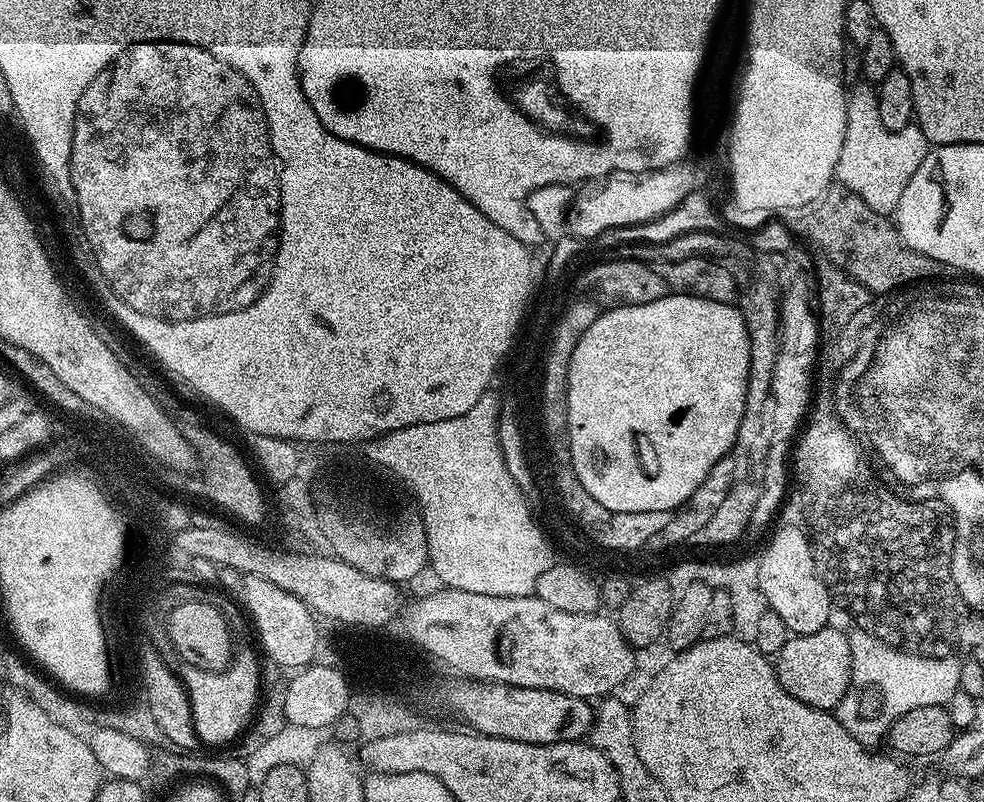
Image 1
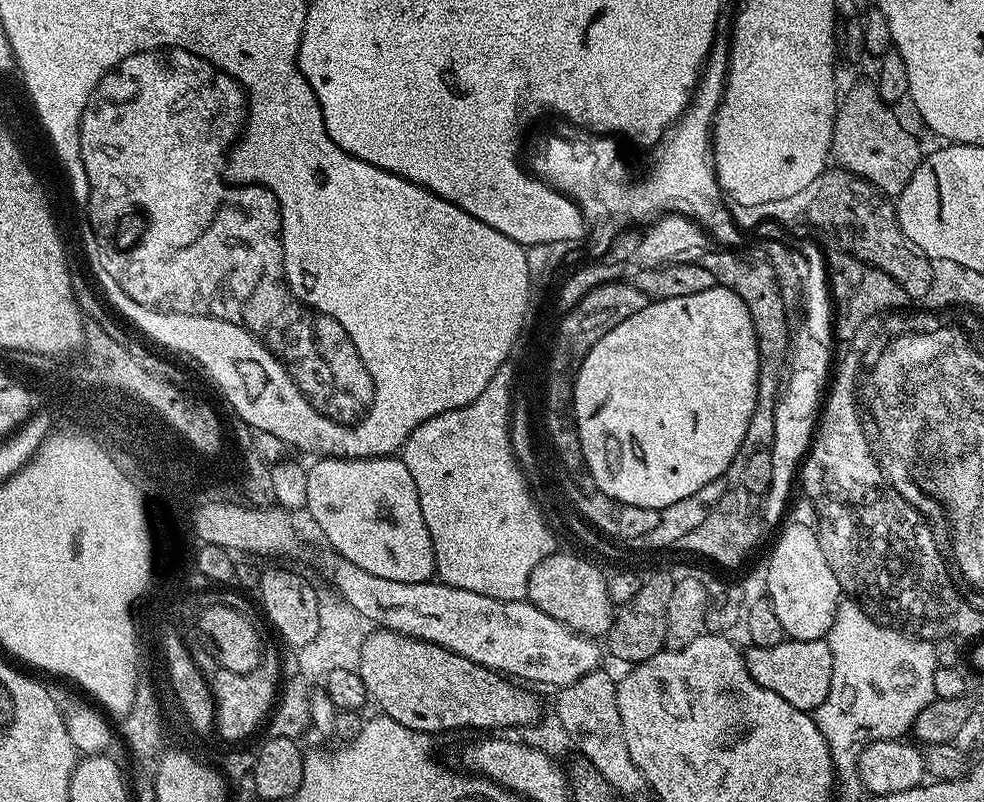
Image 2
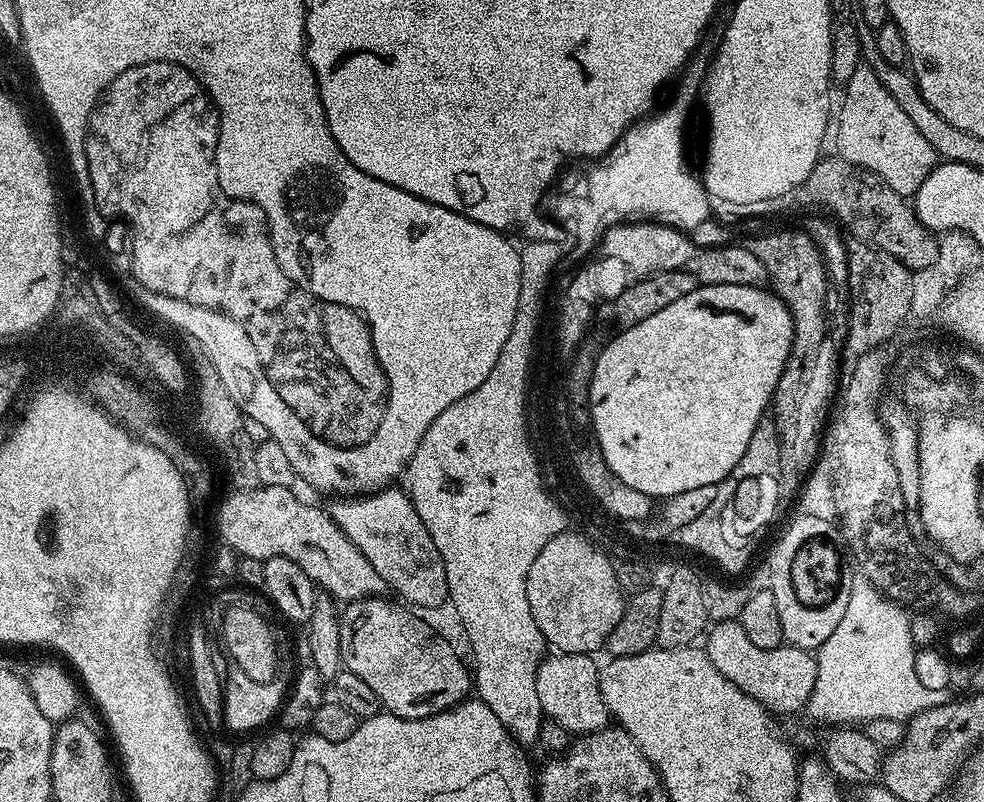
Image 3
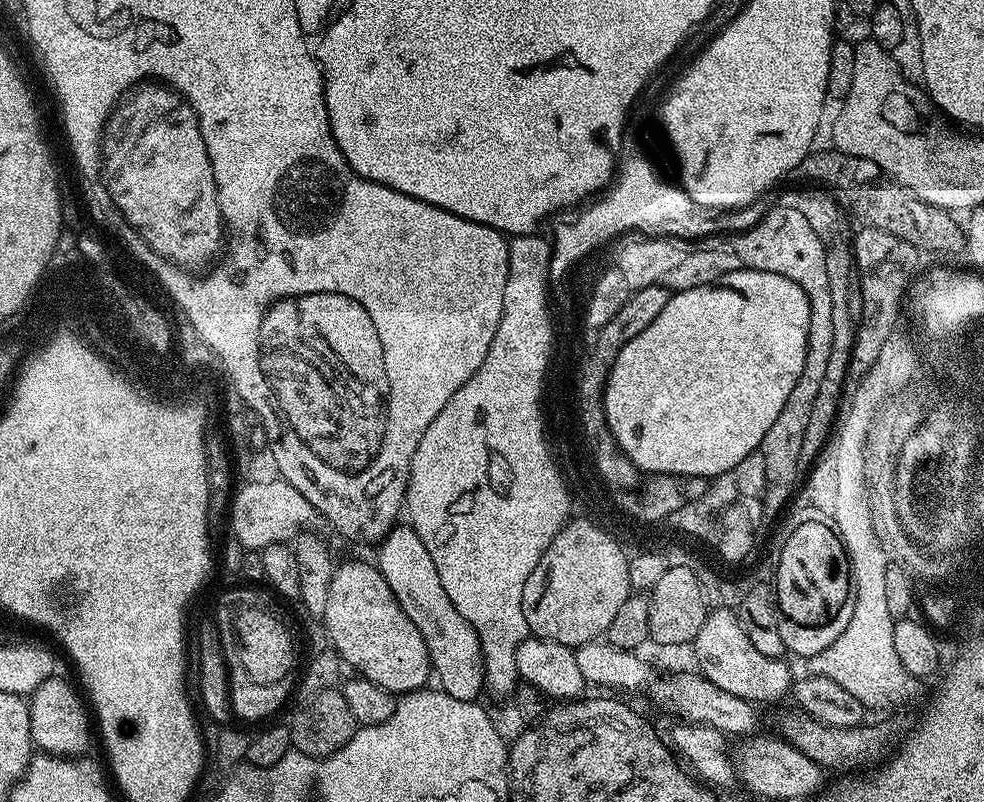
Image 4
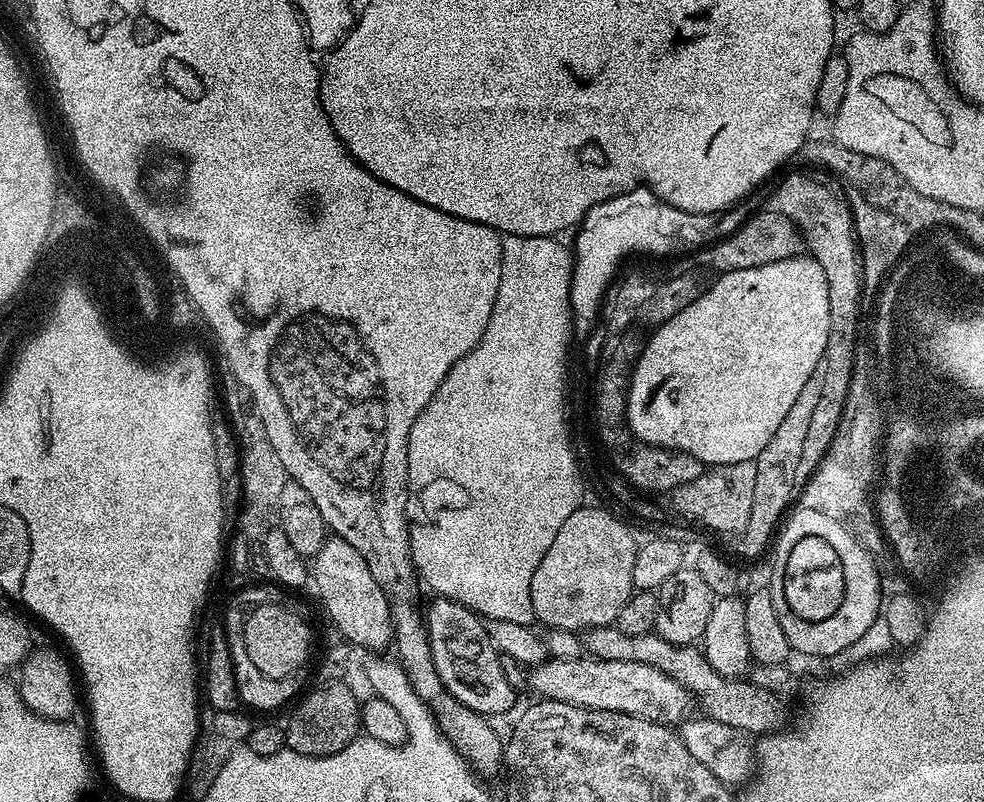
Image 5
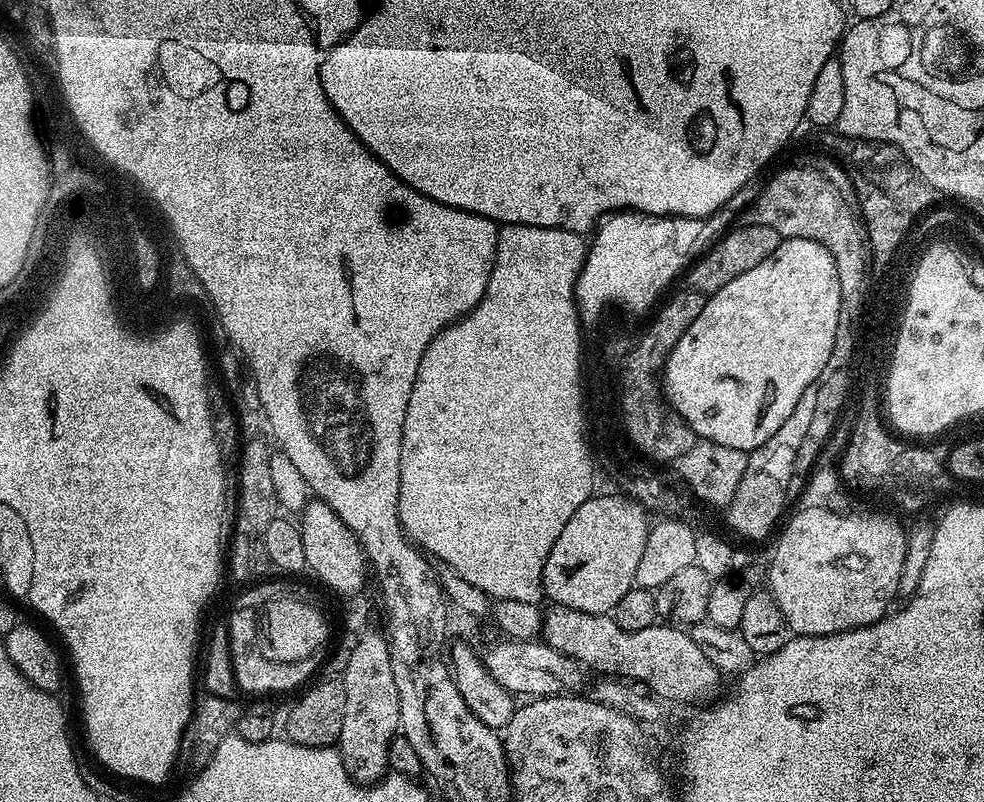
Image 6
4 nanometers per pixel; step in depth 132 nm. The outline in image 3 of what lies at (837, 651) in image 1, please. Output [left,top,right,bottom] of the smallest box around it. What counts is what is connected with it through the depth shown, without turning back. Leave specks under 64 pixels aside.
[706,619,818,712]

